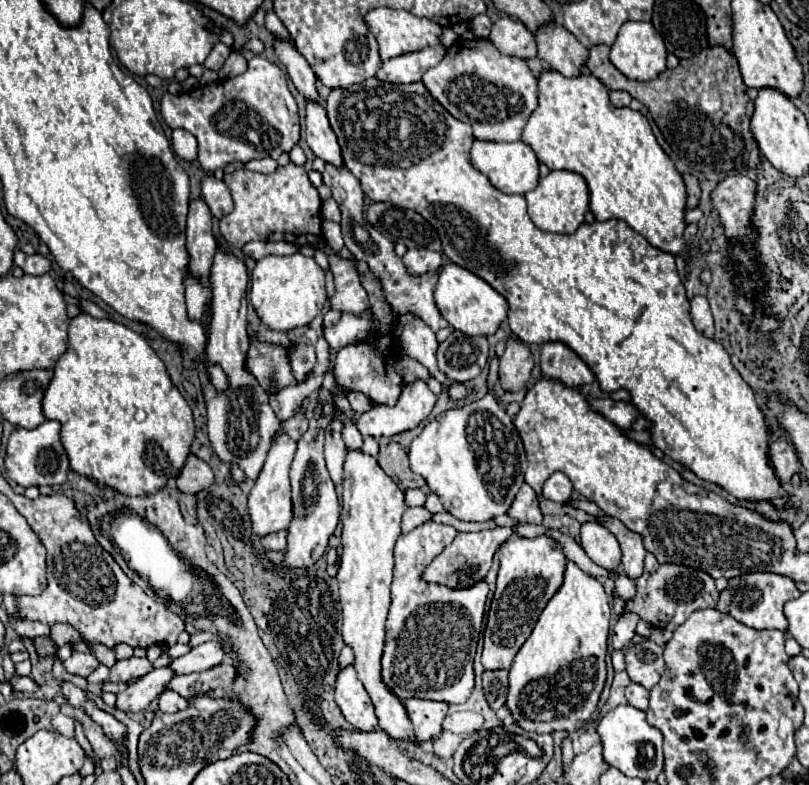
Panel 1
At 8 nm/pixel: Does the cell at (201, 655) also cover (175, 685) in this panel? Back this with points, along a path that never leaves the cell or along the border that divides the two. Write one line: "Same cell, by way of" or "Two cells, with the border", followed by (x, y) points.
Two cells, with the border (176, 676), (207, 671), (207, 669), (216, 667), (226, 660)

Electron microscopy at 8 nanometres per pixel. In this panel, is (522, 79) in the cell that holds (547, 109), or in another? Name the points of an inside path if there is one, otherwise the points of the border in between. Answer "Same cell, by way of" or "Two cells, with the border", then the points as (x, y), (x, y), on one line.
Two cells, with the border (522, 140), (523, 129), (529, 117), (531, 117), (531, 113), (535, 111), (538, 105), (537, 79)

